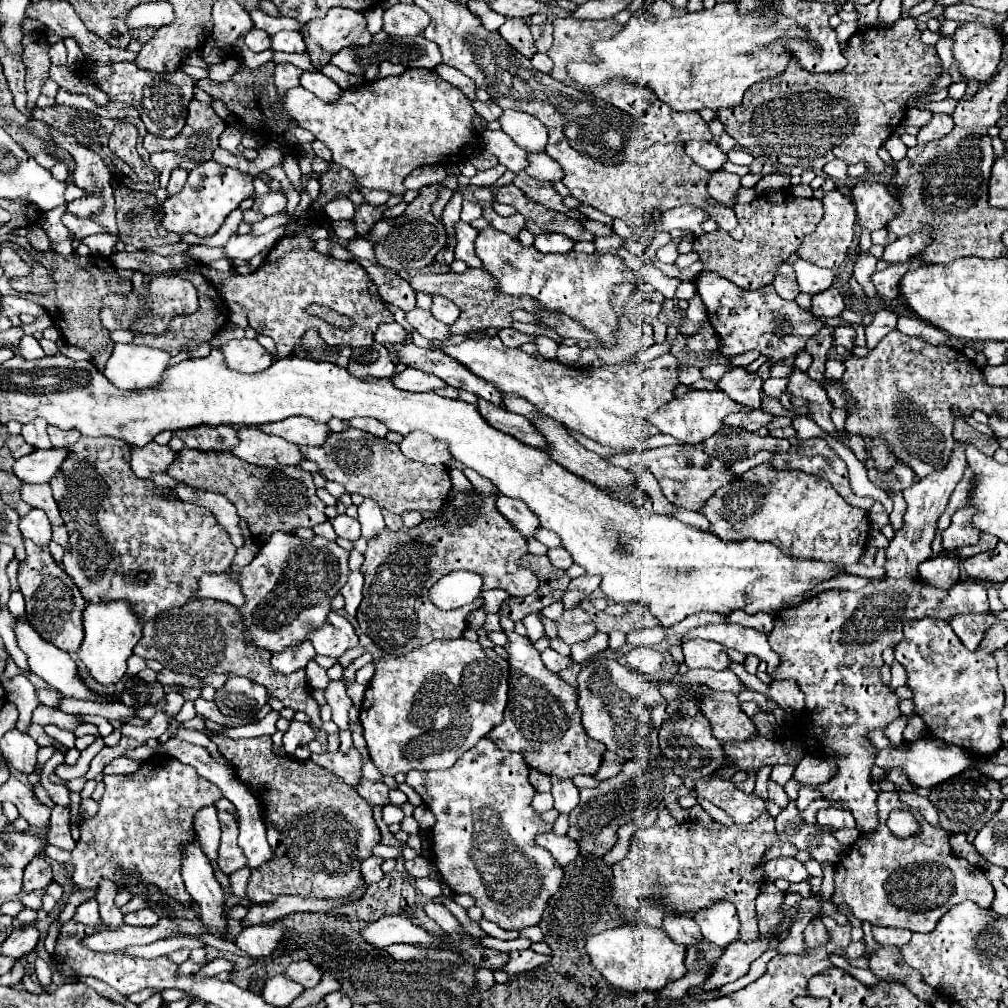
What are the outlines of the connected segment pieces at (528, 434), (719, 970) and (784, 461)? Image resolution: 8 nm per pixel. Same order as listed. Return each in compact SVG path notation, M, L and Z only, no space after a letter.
M458 390L458 400L472 402L472 404L476 404L476 400L478 400L478 404L476 404L478 412L484 416L484 420L490 426L494 426L494 428L518 438L524 444L542 448L542 434L536 432L536 428L532 428L532 424L528 420L524 420L524 416L514 414L514 412L502 408L500 404L488 402L484 398L478 398L478 396L474 396L470 392L464 392L464 390Z
M756 938L752 942L736 940L734 944L728 944L728 948L724 948L724 954L722 954L722 958L718 960L718 964L714 968L714 976L710 976L710 984L704 984L702 988L696 988L692 992L720 988L728 982L738 980L740 976L744 976L750 970L750 964L758 956L762 956L768 948L770 948L768 938Z
M810 438L792 446L786 454L776 454L770 464L778 470L800 470L812 476L828 480L834 490L850 504L864 510L870 510L874 500L866 496L856 496L848 482L846 464L828 448L822 438Z

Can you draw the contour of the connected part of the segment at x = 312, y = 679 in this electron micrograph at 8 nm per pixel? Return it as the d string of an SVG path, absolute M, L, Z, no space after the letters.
M314 659L306 666L306 678L308 678L308 684L310 684L314 690L316 690L316 688L326 690L328 684L330 684L330 678L328 678L326 670L320 668Z

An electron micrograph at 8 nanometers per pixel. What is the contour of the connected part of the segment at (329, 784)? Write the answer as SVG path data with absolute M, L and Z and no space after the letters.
M208 734L208 738L212 738L222 756L230 760L236 770L236 778L244 782L260 800L268 840L276 852L276 858L272 862L266 862L252 872L252 878L248 882L248 898L256 904L262 904L288 894L308 898L344 898L356 892L362 886L360 862L372 856L372 848L380 842L380 830L372 818L372 806L354 788L344 784L344 780L324 770L322 766L312 764L312 760L296 762L288 756L276 756L270 736L232 740L226 736Z

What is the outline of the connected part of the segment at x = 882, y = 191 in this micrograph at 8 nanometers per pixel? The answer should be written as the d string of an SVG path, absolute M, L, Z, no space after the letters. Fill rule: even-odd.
M862 180L850 190L850 196L856 206L858 224L864 230L880 230L886 226L890 216L898 214L898 204L882 182Z

